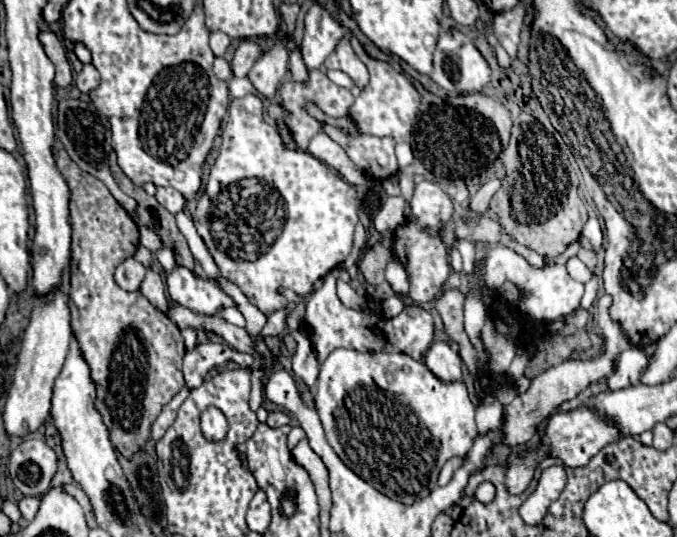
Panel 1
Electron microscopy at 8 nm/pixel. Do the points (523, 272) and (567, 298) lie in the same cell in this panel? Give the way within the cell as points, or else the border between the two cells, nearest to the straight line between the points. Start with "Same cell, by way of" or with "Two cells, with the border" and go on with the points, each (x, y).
Same cell, by way of (545, 287)

